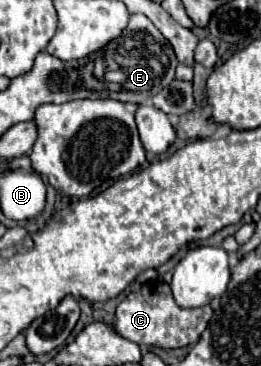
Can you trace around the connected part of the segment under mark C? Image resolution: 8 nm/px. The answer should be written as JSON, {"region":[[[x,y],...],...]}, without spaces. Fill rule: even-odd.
{"region":[[[153,281],[153,283],[145,283],[139,291],[131,291],[119,303],[113,327],[119,335],[139,345],[161,347],[161,349],[181,349],[181,347],[197,343],[211,315],[213,315],[211,305],[197,307],[197,309],[181,309],[175,303],[169,285],[163,281]]]}

